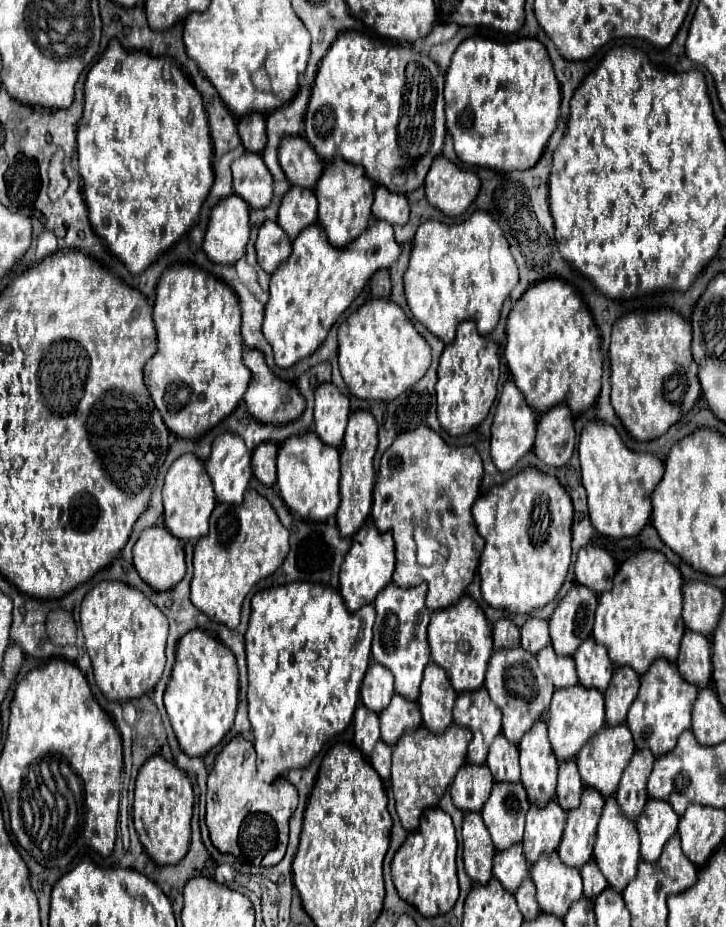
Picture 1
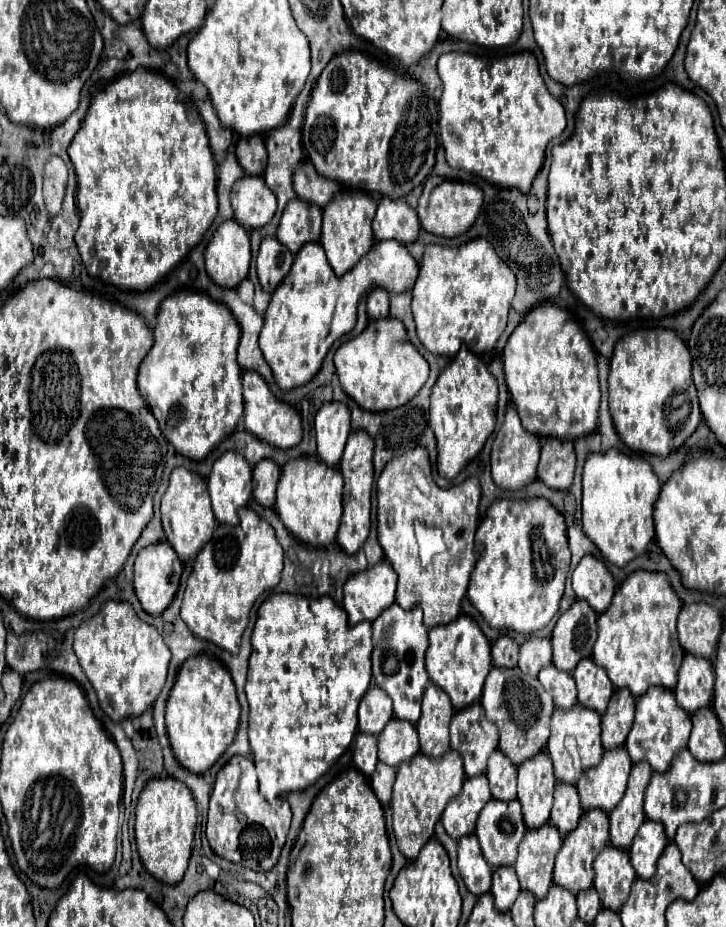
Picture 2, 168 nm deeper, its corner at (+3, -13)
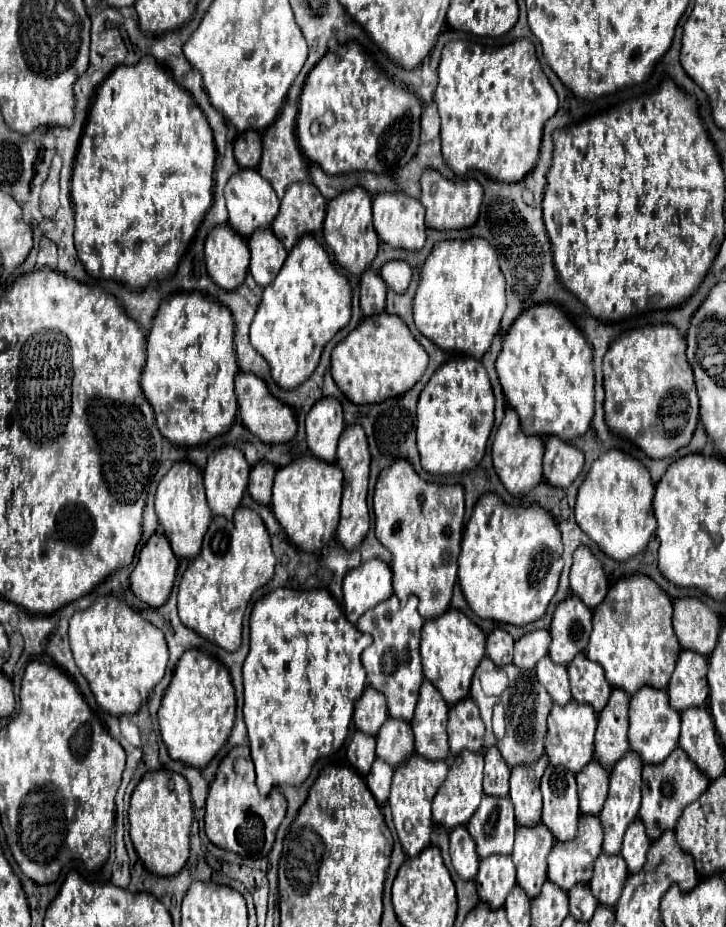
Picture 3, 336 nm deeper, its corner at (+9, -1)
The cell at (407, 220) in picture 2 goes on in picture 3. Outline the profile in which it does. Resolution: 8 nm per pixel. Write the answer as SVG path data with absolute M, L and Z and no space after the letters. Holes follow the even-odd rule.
M379 193L373 199L373 225L383 243L389 243L393 247L405 249L405 251L421 251L427 239L427 227L423 221L425 209L421 207L419 199L409 197L407 193Z

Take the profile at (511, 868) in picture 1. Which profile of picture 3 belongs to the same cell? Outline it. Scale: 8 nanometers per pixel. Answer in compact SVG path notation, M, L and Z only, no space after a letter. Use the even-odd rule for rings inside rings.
M497 855L497 857L481 859L475 883L477 883L479 901L485 901L493 909L503 907L509 891L517 883L511 857Z

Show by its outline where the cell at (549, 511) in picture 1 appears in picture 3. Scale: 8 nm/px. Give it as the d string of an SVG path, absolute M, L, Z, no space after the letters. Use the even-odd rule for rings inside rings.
M495 493L483 495L463 531L459 553L459 585L473 609L483 619L509 625L527 625L541 619L559 587L559 575L563 569L563 543L555 519L541 507L513 507L503 503Z

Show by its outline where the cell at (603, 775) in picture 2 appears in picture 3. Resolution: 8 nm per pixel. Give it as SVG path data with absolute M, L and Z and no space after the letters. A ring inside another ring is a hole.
M593 759L577 773L577 787L581 815L597 815L607 799L609 771Z

